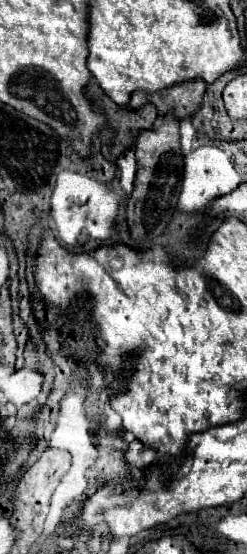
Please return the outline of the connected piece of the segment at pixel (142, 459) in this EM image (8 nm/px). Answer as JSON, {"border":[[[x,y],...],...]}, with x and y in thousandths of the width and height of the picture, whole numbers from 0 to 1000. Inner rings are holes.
{"border":[[[543,794],[518,805],[518,812],[510,812],[510,838],[526,845],[591,848],[615,834],[632,834],[632,816],[615,816],[607,809],[591,809],[567,794]]]}

